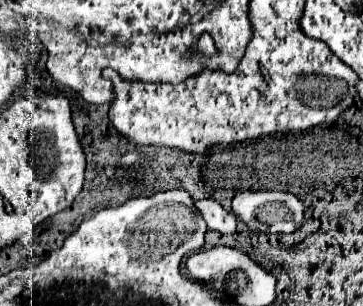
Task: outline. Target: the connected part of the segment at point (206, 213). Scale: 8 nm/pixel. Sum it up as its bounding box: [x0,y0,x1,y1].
[196,200,238,234]

